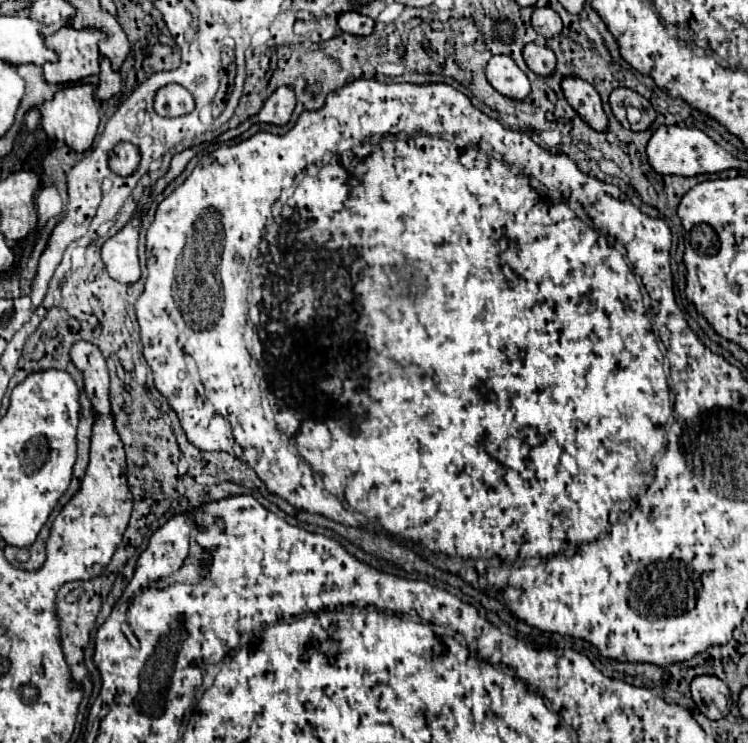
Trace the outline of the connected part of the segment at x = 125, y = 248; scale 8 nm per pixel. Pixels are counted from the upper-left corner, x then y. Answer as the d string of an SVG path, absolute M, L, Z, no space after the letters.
M128 223L119 233L107 239L101 249L101 257L107 267L107 273L115 281L125 285L135 283L141 275L141 267L137 259L137 237L139 237L139 227Z

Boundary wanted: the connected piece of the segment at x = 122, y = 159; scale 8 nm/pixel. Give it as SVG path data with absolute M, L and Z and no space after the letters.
M117 143L109 153L109 167L113 173L127 177L139 167L139 151L133 143Z

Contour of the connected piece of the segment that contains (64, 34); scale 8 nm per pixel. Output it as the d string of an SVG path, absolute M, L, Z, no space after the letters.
M61 27L57 33L45 37L45 45L57 53L57 63L45 63L43 75L47 83L73 83L81 81L87 75L99 73L99 49L97 43L101 41L101 33L97 29L73 29L73 27Z

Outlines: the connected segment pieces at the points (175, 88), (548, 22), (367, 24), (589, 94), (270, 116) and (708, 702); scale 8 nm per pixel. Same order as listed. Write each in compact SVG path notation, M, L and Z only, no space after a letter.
M177 83L161 87L155 95L155 111L161 117L179 117L193 111L193 107L193 95Z
M535 7L533 15L531 15L531 25L533 25L533 29L535 29L539 35L543 35L545 39L559 35L561 29L563 29L561 17L559 17L551 7L543 7L543 9Z
M347 11L347 13L337 15L337 25L339 25L341 31L351 33L351 35L371 35L373 27L375 27L375 21L367 15Z
M569 75L561 79L561 89L567 103L581 115L581 119L585 119L597 131L607 129L607 117L601 107L601 97L591 83Z
M287 85L277 87L267 101L263 103L261 111L255 113L249 123L273 123L273 125L285 125L291 119L291 113L295 109L295 91Z
M695 677L691 681L691 695L699 711L709 719L723 719L729 715L729 689L719 677Z

